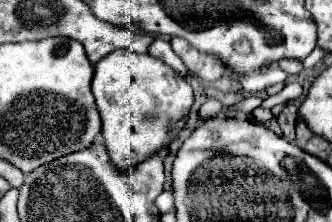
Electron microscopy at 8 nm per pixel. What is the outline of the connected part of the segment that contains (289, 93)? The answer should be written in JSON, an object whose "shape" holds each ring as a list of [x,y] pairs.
{"shape":[[[298,82],[287,84],[283,90],[273,96],[269,96],[265,100],[263,100],[260,107],[264,108],[272,108],[275,105],[284,103],[290,99],[297,98],[303,94],[303,88]]]}

